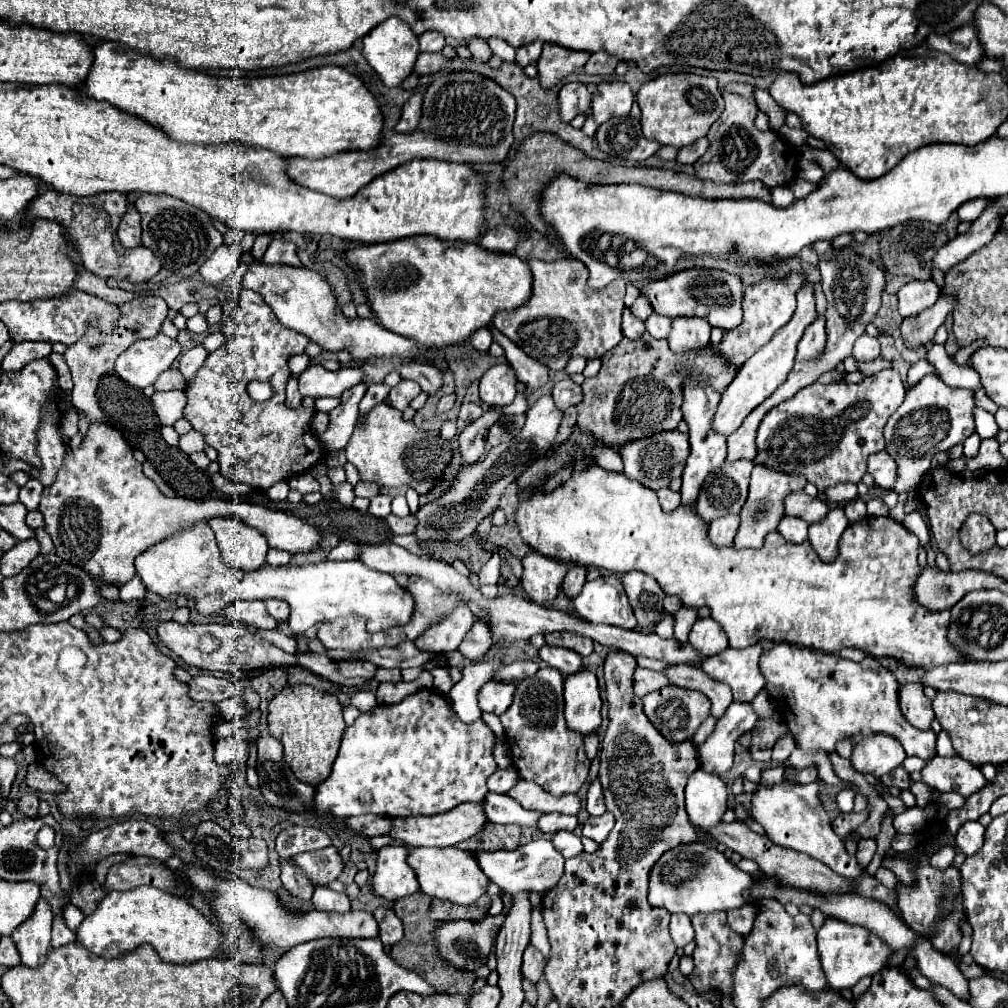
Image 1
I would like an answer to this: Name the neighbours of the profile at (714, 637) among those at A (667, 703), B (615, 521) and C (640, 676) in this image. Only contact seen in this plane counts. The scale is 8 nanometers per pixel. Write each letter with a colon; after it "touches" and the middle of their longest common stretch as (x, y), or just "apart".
A: apart
B: touches (722, 629)
C: apart

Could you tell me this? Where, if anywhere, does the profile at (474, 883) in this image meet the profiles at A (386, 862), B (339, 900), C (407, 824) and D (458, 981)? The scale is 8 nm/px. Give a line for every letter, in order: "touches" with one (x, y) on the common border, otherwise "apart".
A: touches (412, 869)
B: apart
C: touches (433, 846)
D: touches (449, 900)

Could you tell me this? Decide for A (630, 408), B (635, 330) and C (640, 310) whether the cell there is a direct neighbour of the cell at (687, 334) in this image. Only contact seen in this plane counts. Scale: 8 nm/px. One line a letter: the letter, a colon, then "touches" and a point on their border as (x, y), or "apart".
A: touches (686, 351)
B: apart
C: apart

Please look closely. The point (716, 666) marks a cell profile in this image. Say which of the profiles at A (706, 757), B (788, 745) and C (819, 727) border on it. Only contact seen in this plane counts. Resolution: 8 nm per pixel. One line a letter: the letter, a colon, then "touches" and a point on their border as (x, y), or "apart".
A: touches (741, 701)
B: apart
C: touches (760, 670)

